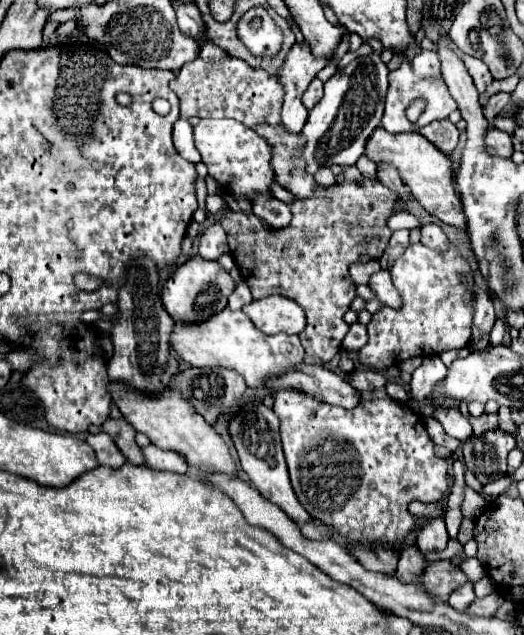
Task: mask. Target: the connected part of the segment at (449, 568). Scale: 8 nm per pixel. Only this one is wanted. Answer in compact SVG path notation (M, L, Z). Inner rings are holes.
M451 561L427 563L427 569L423 573L423 587L437 601L447 601L449 595L467 581L467 575Z

